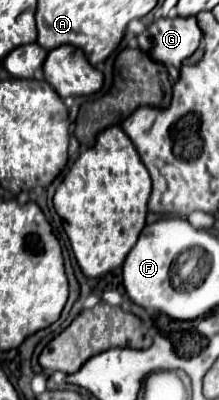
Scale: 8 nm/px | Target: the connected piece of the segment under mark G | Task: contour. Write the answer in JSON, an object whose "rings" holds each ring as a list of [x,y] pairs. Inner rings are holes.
{"rings":[[[176,17],[176,19],[156,19],[144,33],[138,35],[140,49],[168,67],[172,81],[178,79],[182,61],[190,57],[202,39],[196,17]]]}

